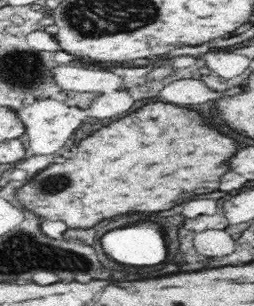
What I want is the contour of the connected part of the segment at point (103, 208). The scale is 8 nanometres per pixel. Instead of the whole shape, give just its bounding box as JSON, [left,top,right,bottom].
[16,103,237,229]

